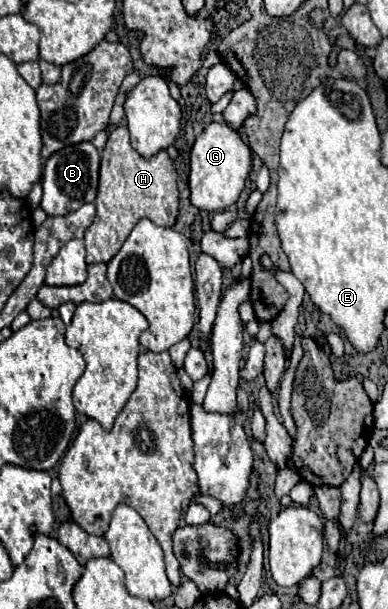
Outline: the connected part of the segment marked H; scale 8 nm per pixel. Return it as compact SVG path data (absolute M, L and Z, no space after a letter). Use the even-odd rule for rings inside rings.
M124 124L116 126L108 134L106 148L100 162L100 184L96 196L96 216L84 234L86 242L86 262L110 262L122 248L132 228L140 218L148 218L158 226L174 226L178 216L178 186L176 168L166 150L144 158L132 146L128 138L128 128Z

